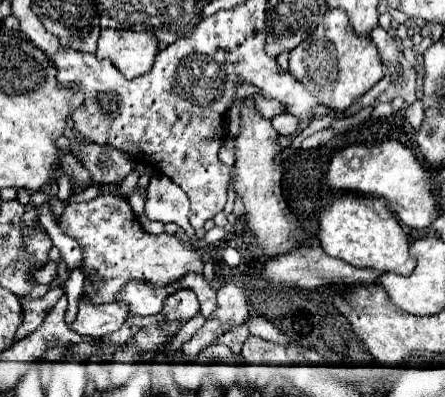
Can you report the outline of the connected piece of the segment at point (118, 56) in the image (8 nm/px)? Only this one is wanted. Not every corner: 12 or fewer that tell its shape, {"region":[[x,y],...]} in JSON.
{"region":[[102,28],[96,56],[126,78],[152,68],[158,38]]}

